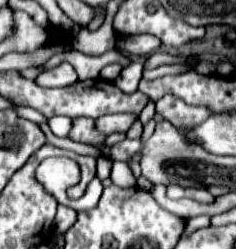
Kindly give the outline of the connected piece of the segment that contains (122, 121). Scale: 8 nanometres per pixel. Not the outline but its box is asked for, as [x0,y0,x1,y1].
[96,113,136,135]

